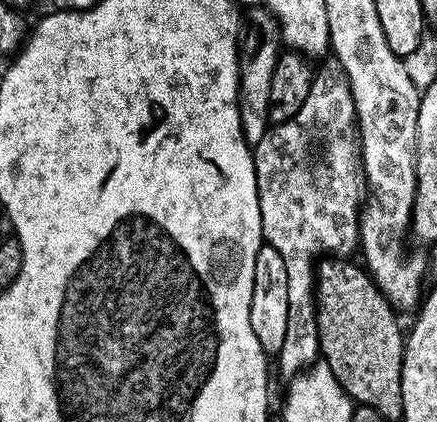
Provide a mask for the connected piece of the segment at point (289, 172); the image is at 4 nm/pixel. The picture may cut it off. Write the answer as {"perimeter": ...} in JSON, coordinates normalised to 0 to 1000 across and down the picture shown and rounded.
{"perimeter":[[[751,147],[751,159],[739,159],[719,171],[712,190],[712,209],[707,211],[707,230],[698,230],[698,249],[689,249],[689,258],[680,258],[680,268],[661,287],[650,291],[632,291],[606,315],[606,325],[597,325],[597,334],[579,351],[584,370],[584,417],[588,419],[588,467],[597,486],[597,533],[602,536],[602,562],[609,583],[634,590],[634,600],[643,600],[643,609],[652,618],[652,649],[661,654],[661,763],[652,768],[652,808],[643,818],[643,827],[634,834],[638,851],[638,879],[654,893],[673,893],[686,879],[712,867],[732,848],[730,827],[730,782],[725,780],[725,761],[721,758],[721,645],[725,640],[725,616],[741,600],[773,600],[778,607],[801,607],[803,592],[822,585],[822,514],[826,507],[826,370],[822,365],[822,322],[817,318],[817,284],[812,277],[812,242],[808,239],[808,220],[803,204],[794,190],[794,175],[785,168],[773,149]]]}

